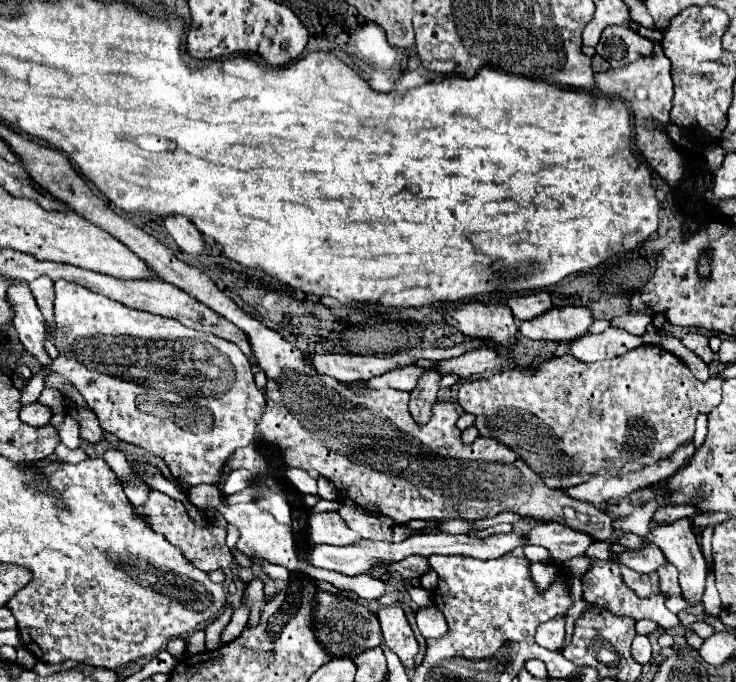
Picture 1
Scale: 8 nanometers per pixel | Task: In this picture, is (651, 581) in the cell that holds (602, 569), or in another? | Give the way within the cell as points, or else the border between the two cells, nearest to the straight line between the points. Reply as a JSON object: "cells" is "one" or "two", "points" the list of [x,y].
{"cells":"two","points":[[619,565],[621,576],[623,577],[623,582],[629,588],[631,588],[633,592],[636,592],[641,598],[650,598],[651,596],[662,595]]}

